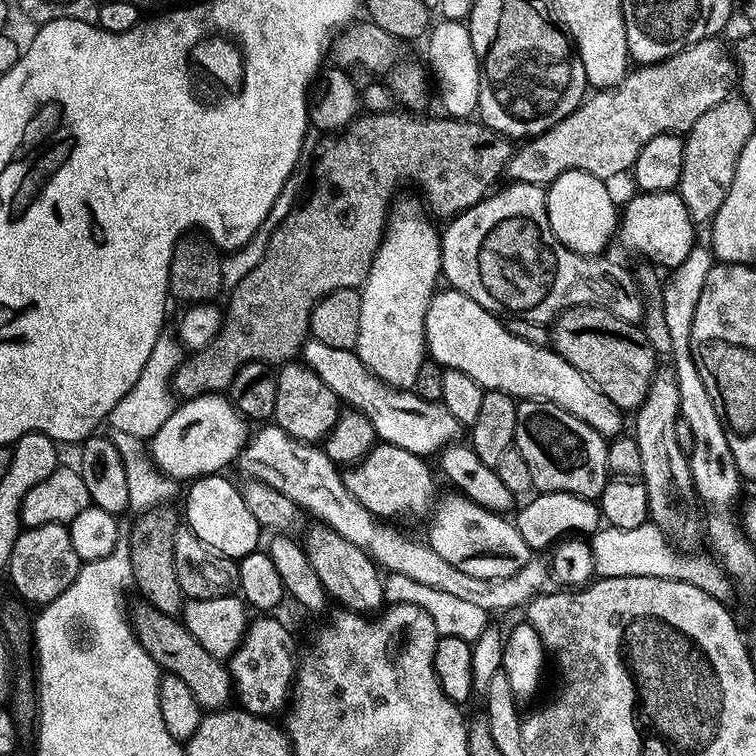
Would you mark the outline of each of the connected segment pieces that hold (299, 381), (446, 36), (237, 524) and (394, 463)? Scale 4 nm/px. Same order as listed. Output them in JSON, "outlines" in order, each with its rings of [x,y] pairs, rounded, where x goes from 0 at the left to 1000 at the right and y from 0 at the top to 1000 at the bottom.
{"outlines":[[[[382,479],[369,485],[360,519],[360,553],[364,562],[399,585],[422,586],[431,581],[451,548],[446,521],[402,479]]],[[[583,25],[570,36],[566,53],[567,94],[575,112],[579,111],[585,138],[594,155],[618,157],[631,149],[635,138],[636,108],[639,106],[638,79],[627,60],[614,56],[612,28]]],[[[282,627],[279,630],[266,630],[253,636],[249,651],[249,688],[246,683],[247,697],[253,698],[257,706],[262,706],[262,712],[267,712],[267,717],[272,717],[283,728],[288,728],[296,735],[308,738],[319,738],[331,731],[340,729],[347,706],[347,697],[343,690],[331,680],[331,673],[321,663],[321,653],[316,644],[306,640],[300,635],[300,628]]],[[[500,585],[484,607],[454,626],[454,635],[463,653],[496,684],[511,688],[537,676],[563,680],[578,660],[577,638],[563,612],[560,604],[534,593]]]]}

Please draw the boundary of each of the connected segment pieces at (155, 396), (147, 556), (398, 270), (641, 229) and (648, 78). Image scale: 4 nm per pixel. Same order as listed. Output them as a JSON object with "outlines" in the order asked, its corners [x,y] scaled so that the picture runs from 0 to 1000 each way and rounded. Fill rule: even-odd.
{"outlines":[[[[213,447],[206,454],[204,463],[198,463],[198,474],[193,474],[193,484],[188,484],[188,495],[183,495],[183,505],[177,505],[161,532],[148,540],[142,560],[148,561],[149,573],[172,574],[188,585],[200,583],[201,577],[214,569],[220,553],[225,553],[228,544],[234,540],[235,529],[228,517],[228,497],[238,488],[241,460],[231,448],[228,450]]],[[[228,669],[197,672],[179,684],[175,710],[167,714],[175,750],[175,772],[190,787],[189,798],[214,812],[237,816],[246,798],[238,766],[230,754],[230,706],[239,697],[241,688],[233,684]]],[[[529,270],[524,282],[517,282],[516,295],[503,319],[503,329],[481,369],[478,394],[478,434],[468,464],[476,471],[480,485],[522,515],[544,515],[556,487],[563,480],[563,440],[561,427],[571,393],[579,385],[577,369],[585,365],[582,352],[583,308],[556,280],[545,280],[540,270]]],[[[894,251],[888,254],[854,254],[823,275],[823,290],[817,296],[817,317],[836,333],[874,349],[878,357],[897,353],[917,324],[922,321],[921,303],[907,269]]],[[[947,50],[930,53],[884,79],[832,94],[816,116],[784,120],[742,164],[718,175],[716,180],[696,185],[673,213],[671,231],[677,231],[679,239],[694,246],[726,246],[749,226],[778,228],[800,241],[808,239],[808,233],[815,233],[819,228],[829,229],[841,216],[847,196],[860,188],[860,183],[873,180],[877,175],[909,176],[934,146],[970,126],[976,91],[964,65],[962,69],[950,54]]]]}

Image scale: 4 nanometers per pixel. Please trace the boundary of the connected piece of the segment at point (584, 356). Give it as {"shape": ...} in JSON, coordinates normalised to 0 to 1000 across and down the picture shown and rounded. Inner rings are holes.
{"shape":[[[757,403],[754,407],[745,409],[737,418],[739,421],[734,431],[733,429],[730,431],[730,458],[739,471],[765,488],[774,499],[786,504],[812,532],[815,540],[825,545],[843,541],[856,524],[862,501],[868,495],[865,463],[853,442],[844,434],[847,431],[837,425],[817,421],[800,407],[783,403]]]}

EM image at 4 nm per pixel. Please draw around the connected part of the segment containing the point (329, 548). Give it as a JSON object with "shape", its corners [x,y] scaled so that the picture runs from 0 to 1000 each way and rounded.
{"shape":[[[423,693],[406,702],[402,726],[409,743],[433,787],[459,808],[489,812],[501,808],[509,798],[507,766],[497,743],[476,724],[452,712],[444,702]]]}

